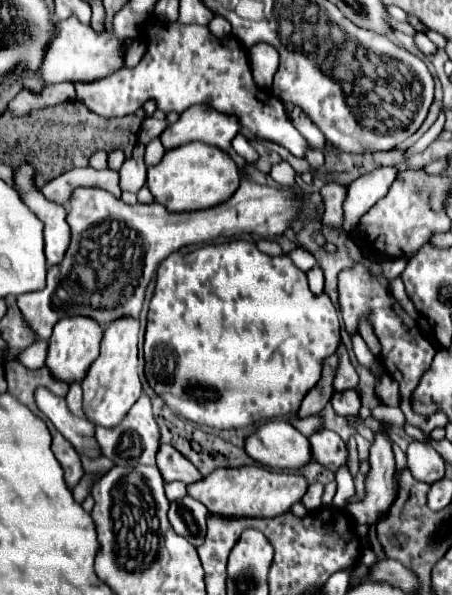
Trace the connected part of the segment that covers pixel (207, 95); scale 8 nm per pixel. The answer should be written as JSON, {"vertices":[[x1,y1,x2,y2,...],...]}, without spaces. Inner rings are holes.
{"vertices":[[151,17,145,23,145,27,141,29,141,39,147,43,147,49,145,49,145,55,141,57,141,61,135,69,123,68,101,80,75,83,76,99,85,104,91,111,103,117,131,115,135,109,141,109,145,101,155,101,157,109,161,109,163,113,169,113,169,111,183,113,185,109,189,109,193,105,207,105,207,107,213,107,213,109,217,109,225,115,235,115,239,119,239,125,241,125,243,131,247,131,255,137,273,141,273,143,279,143,281,147,285,147,295,157,303,157,303,153,307,149,307,141,293,127,291,119,287,117,285,105,277,97,269,95,267,91,263,91,263,95,259,93,259,89,257,89,257,85,251,77,247,49,235,37,229,35,229,37,217,39,203,25,161,23,155,17]]}

